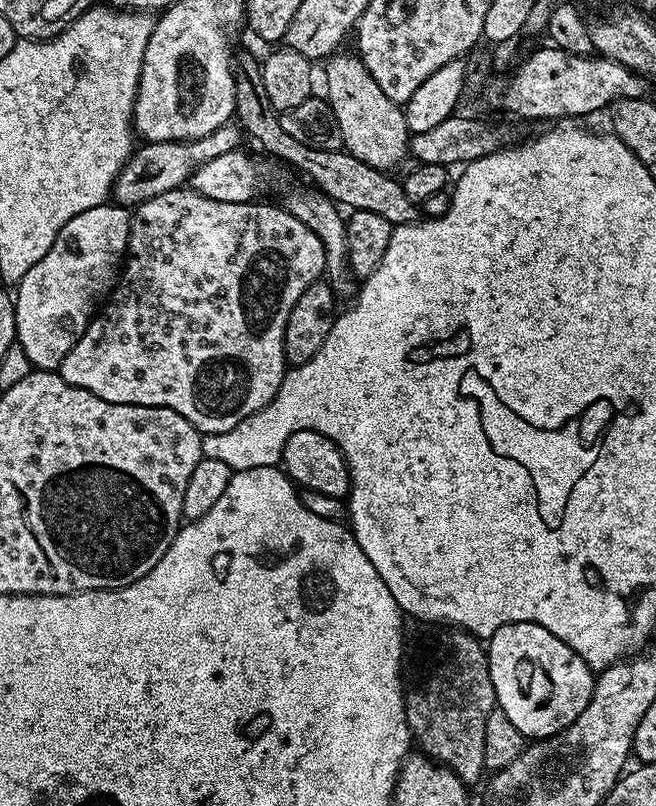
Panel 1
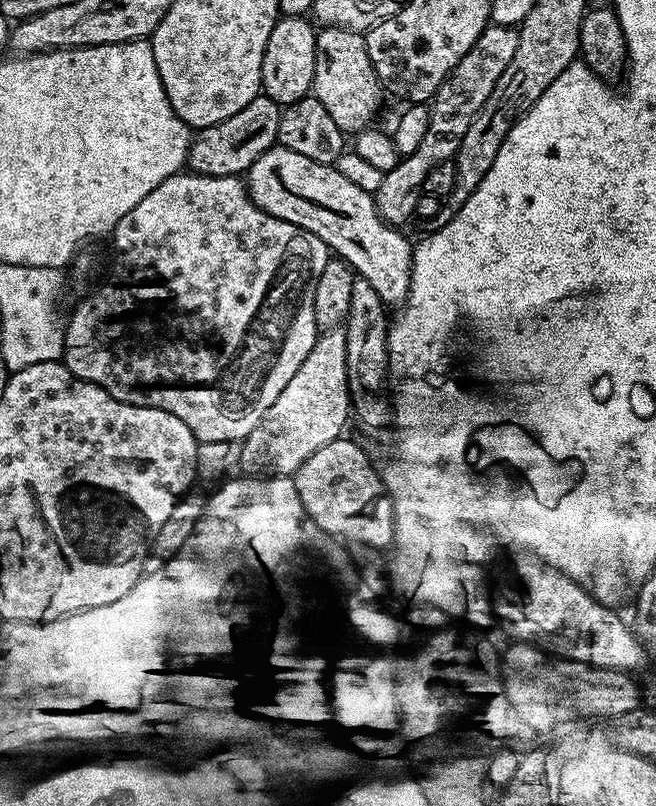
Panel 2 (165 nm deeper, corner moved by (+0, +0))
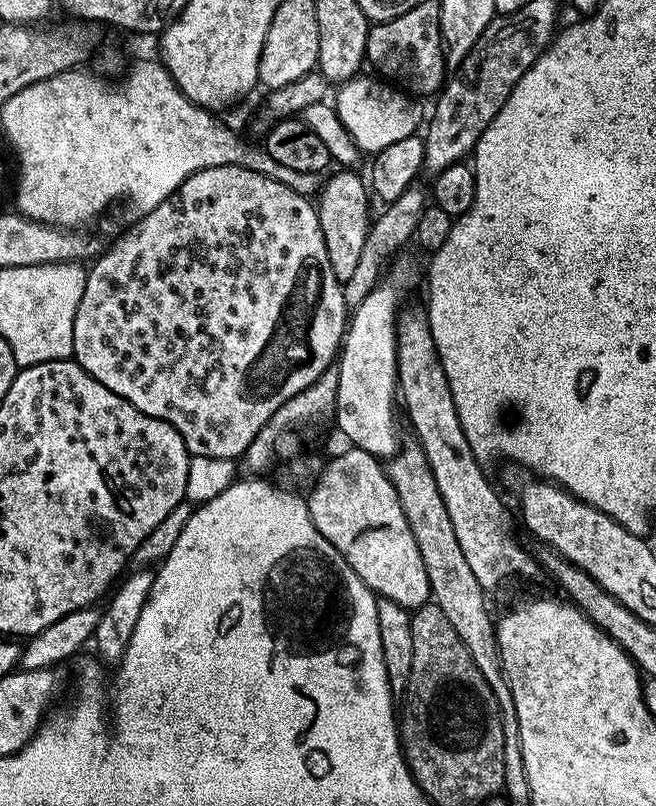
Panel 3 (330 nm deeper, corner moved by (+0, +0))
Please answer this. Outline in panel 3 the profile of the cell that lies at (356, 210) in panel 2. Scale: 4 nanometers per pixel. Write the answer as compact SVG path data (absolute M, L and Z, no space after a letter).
M423 307L406 312L396 318L398 396L402 401L403 411L404 408L408 411L408 420L416 431L415 439L426 454L426 462L430 462L430 470L434 470L434 482L438 482L438 494L442 494L442 502L446 502L446 511L450 513L450 522L454 526L454 535L458 537L458 546L462 546L466 563L470 565L474 578L478 578L478 586L482 586L486 594L492 594L515 580L532 580L536 575L541 575L542 569L536 563L535 555L531 551L527 552L516 541L516 536L512 533L512 516L508 513L507 506L500 501L495 486L488 481L488 476L484 473L485 465L474 454L462 430L462 422L454 406L454 394L450 394L450 382L446 378L446 370L442 370L438 346L434 346L428 313Z

